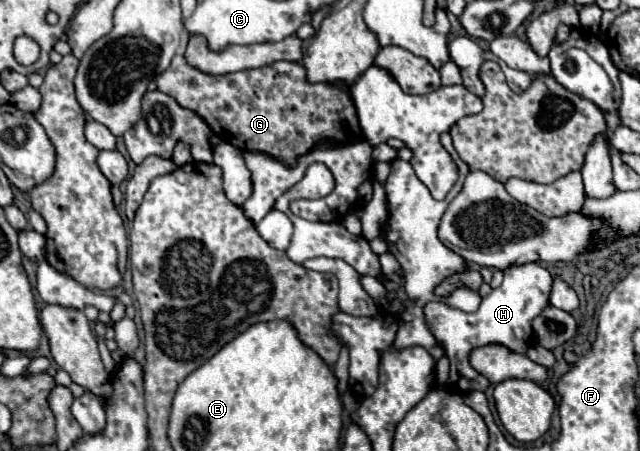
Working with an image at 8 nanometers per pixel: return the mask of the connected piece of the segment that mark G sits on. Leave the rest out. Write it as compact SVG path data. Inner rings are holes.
M177 53L167 71L157 79L157 89L177 99L181 107L195 111L211 127L215 135L223 141L243 149L243 151L261 151L267 153L285 165L295 165L295 159L313 149L319 139L331 139L333 143L347 145L353 139L363 139L361 127L357 125L357 111L349 97L349 87L345 83L309 83L305 79L305 67L301 63L277 61L259 69L245 69L237 73L227 73L221 77L205 75L185 63L183 53Z

